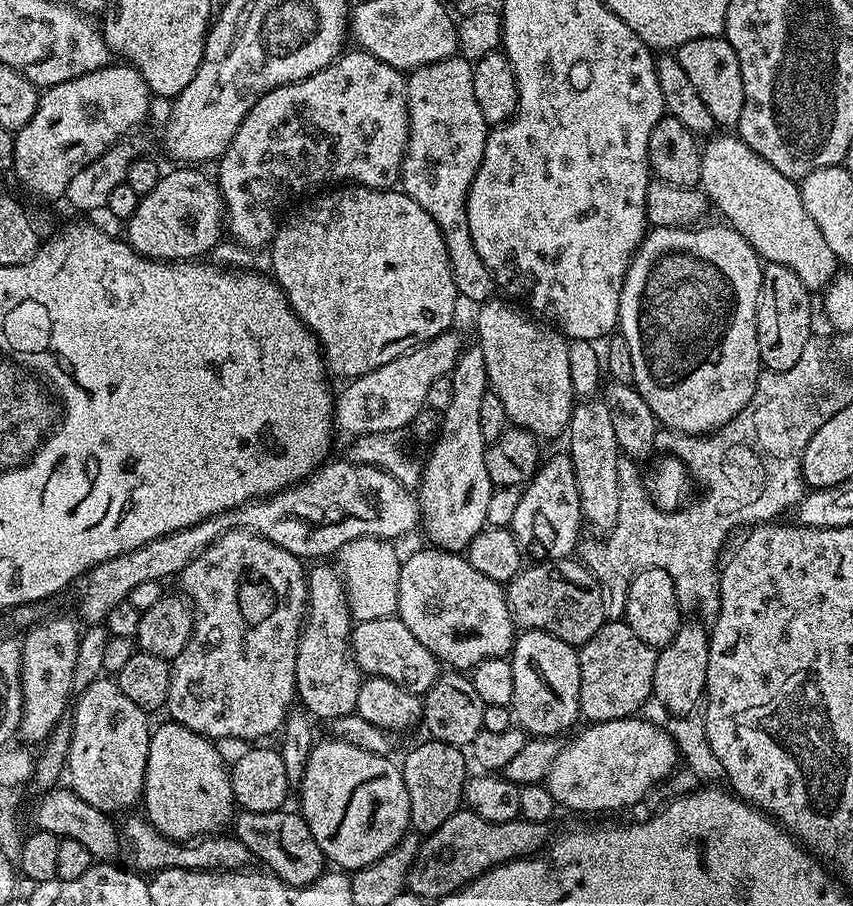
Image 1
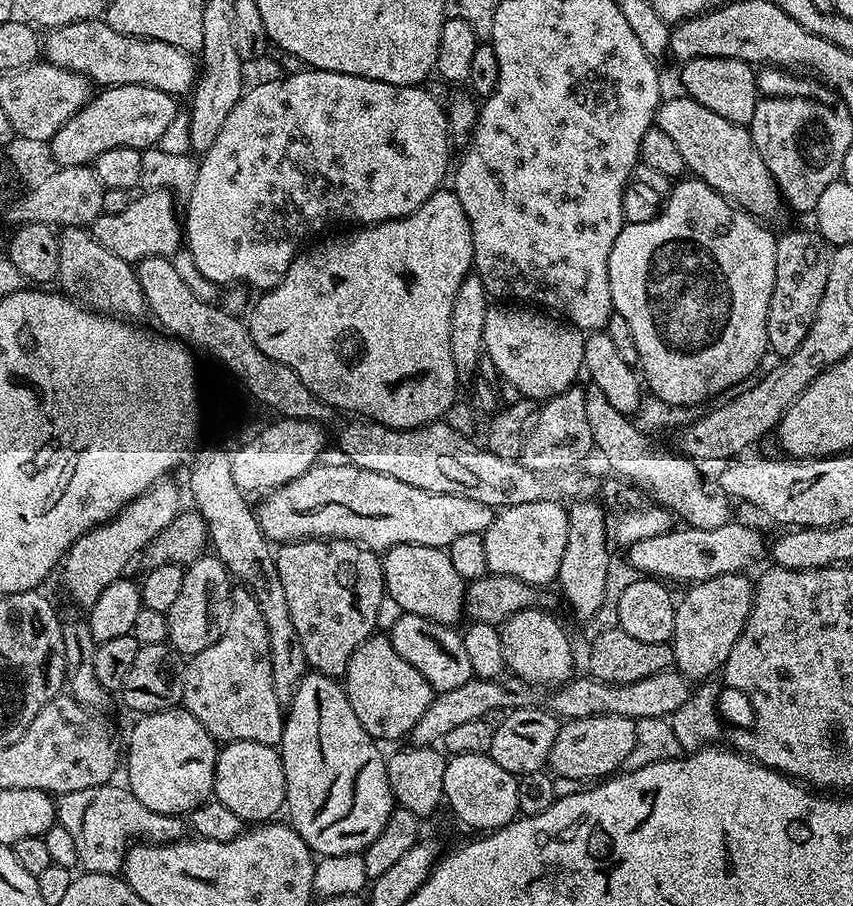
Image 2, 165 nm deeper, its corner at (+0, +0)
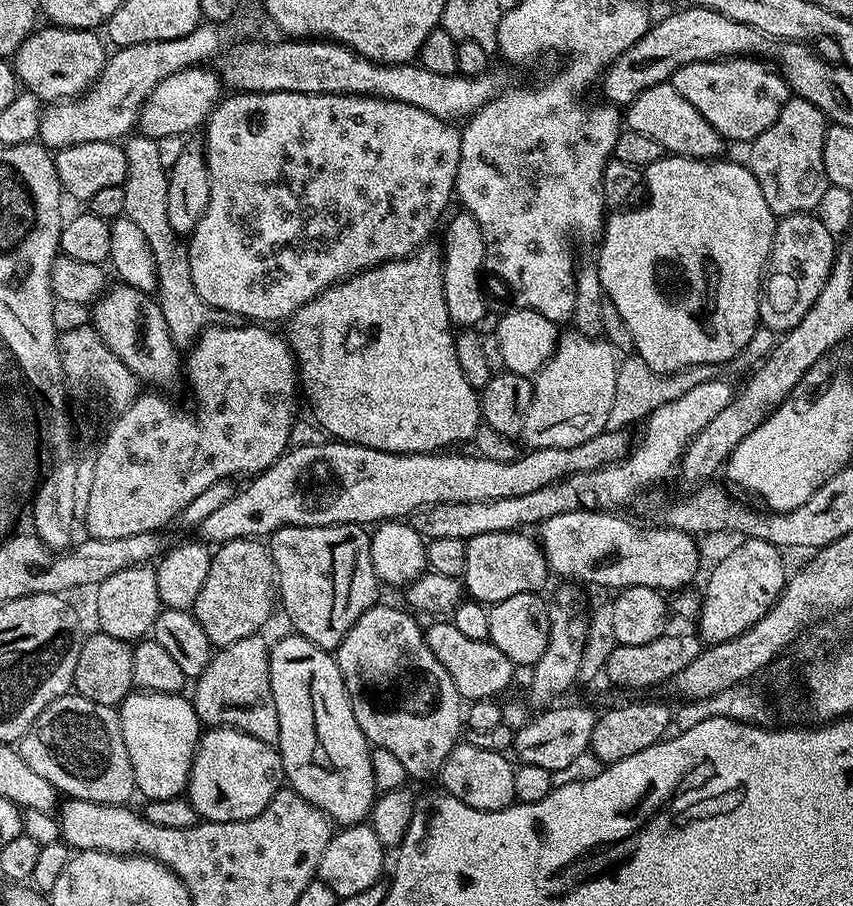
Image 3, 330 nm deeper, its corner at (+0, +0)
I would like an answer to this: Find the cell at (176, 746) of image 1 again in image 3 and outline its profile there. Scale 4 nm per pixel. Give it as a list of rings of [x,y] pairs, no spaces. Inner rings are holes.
[[[133,690],[119,704],[122,738],[126,742],[126,754],[130,754],[130,766],[134,766],[136,790],[145,801],[174,798],[187,789],[192,759],[202,735],[200,719],[196,717],[196,707],[187,695],[175,692],[146,692]]]

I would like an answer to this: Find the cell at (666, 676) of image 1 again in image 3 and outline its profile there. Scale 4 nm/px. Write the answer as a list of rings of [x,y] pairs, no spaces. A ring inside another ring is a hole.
[[[744,538],[739,541],[716,565],[704,584],[700,596],[700,614],[698,617],[698,635],[705,645],[726,642],[738,638],[754,622],[767,614],[776,599],[784,591],[786,571],[784,572],[785,553],[775,544],[765,540]]]

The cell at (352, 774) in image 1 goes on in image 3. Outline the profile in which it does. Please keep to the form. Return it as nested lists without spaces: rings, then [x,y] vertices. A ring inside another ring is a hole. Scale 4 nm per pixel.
[[[287,635],[273,643],[268,654],[270,690],[274,690],[278,710],[278,751],[287,787],[323,812],[333,825],[367,821],[378,795],[370,770],[372,748],[354,718],[336,657],[304,636]]]

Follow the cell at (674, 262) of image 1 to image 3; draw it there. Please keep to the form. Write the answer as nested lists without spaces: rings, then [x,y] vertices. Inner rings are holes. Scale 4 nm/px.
[[[665,154],[660,157],[658,162],[654,162],[644,172],[644,186],[646,189],[646,199],[635,208],[625,208],[616,210],[607,217],[604,225],[604,231],[599,237],[598,245],[600,244],[600,257],[594,260],[596,265],[596,273],[600,279],[600,285],[604,288],[604,294],[607,300],[614,302],[614,306],[618,309],[618,314],[622,314],[622,318],[626,318],[626,327],[630,330],[630,338],[634,345],[635,355],[641,356],[646,362],[646,366],[650,366],[650,370],[655,372],[681,372],[684,368],[690,366],[698,366],[699,364],[718,364],[721,366],[727,365],[727,360],[732,360],[752,339],[756,336],[756,328],[760,324],[760,289],[762,287],[762,269],[768,263],[768,256],[772,253],[772,235],[776,232],[778,223],[777,216],[772,213],[770,206],[766,206],[766,197],[763,196],[762,190],[758,187],[758,178],[754,178],[754,174],[743,163],[735,164],[732,160],[724,160],[725,158],[713,158],[711,160],[695,160],[692,156],[674,156]]]

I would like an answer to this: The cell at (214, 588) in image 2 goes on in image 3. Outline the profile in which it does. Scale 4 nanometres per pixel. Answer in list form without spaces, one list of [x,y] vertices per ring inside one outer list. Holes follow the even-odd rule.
[[[256,538],[231,540],[219,545],[213,551],[210,570],[206,574],[206,582],[202,582],[202,590],[198,590],[198,598],[190,611],[202,626],[202,630],[206,630],[206,638],[210,638],[210,642],[217,649],[222,649],[242,638],[257,635],[261,631],[260,627],[271,618],[272,604],[274,608],[274,601],[277,596],[276,567],[267,543]]]

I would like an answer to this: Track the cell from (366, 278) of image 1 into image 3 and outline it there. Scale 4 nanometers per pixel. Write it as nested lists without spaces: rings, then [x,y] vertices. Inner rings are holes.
[[[425,242],[410,256],[400,260],[388,260],[359,272],[347,276],[345,280],[338,280],[326,290],[322,290],[310,302],[293,312],[286,320],[288,332],[286,339],[292,354],[296,358],[298,369],[298,384],[302,389],[302,396],[308,399],[312,412],[316,415],[315,423],[319,425],[329,437],[346,444],[361,444],[374,450],[387,452],[439,452],[460,446],[463,440],[471,441],[480,429],[482,417],[480,414],[480,397],[477,389],[472,388],[466,380],[462,368],[458,364],[458,355],[455,354],[454,325],[446,310],[446,294],[444,293],[444,257],[441,249]]]

